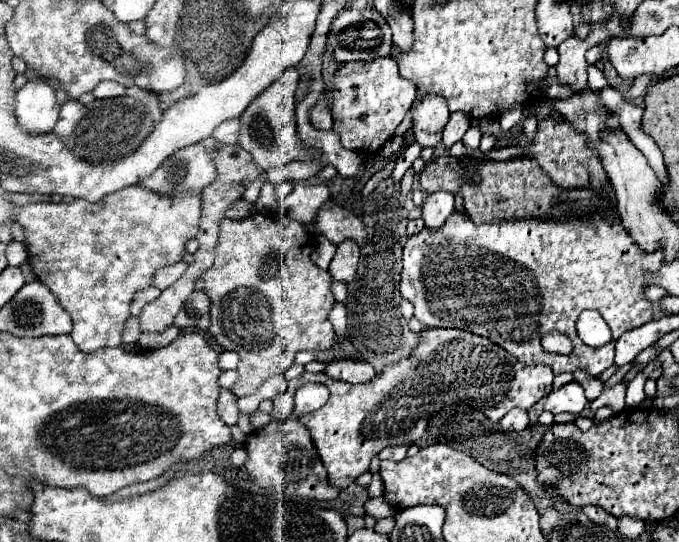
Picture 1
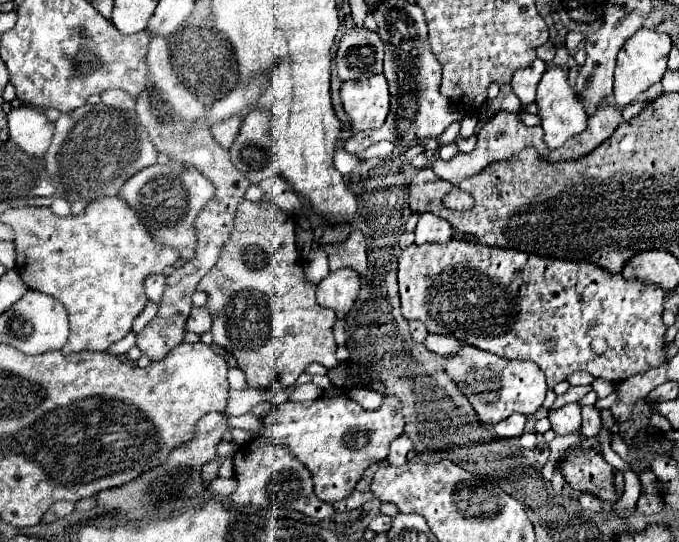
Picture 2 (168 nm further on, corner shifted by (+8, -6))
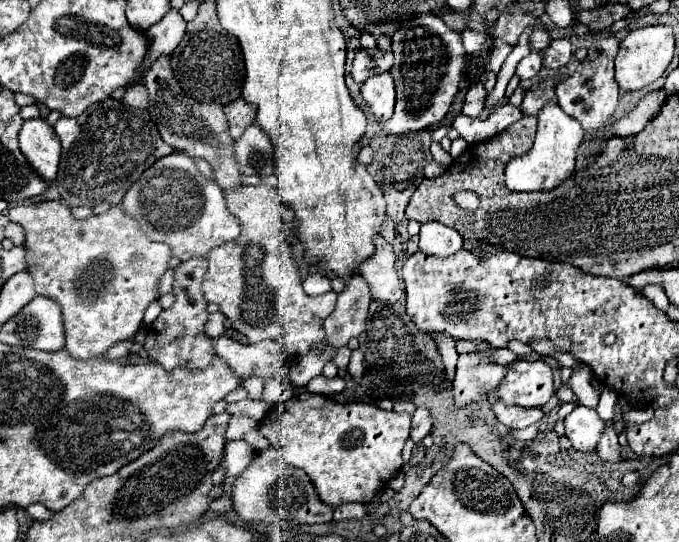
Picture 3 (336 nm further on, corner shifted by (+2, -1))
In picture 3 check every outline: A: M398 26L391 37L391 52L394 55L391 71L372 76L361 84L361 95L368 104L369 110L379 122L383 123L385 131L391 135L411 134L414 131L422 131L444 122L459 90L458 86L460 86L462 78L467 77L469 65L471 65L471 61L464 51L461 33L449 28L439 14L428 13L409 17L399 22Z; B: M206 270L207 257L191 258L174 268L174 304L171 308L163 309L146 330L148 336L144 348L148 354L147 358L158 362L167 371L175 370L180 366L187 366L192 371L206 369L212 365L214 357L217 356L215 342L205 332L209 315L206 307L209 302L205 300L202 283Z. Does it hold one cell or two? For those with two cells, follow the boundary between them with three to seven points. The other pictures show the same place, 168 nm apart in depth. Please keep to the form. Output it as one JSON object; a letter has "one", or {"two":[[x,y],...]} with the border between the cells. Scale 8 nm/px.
{"A":{"two":[[391,71],[390,74],[393,77],[395,89],[394,108],[392,115],[383,123]]},"B":"one"}

